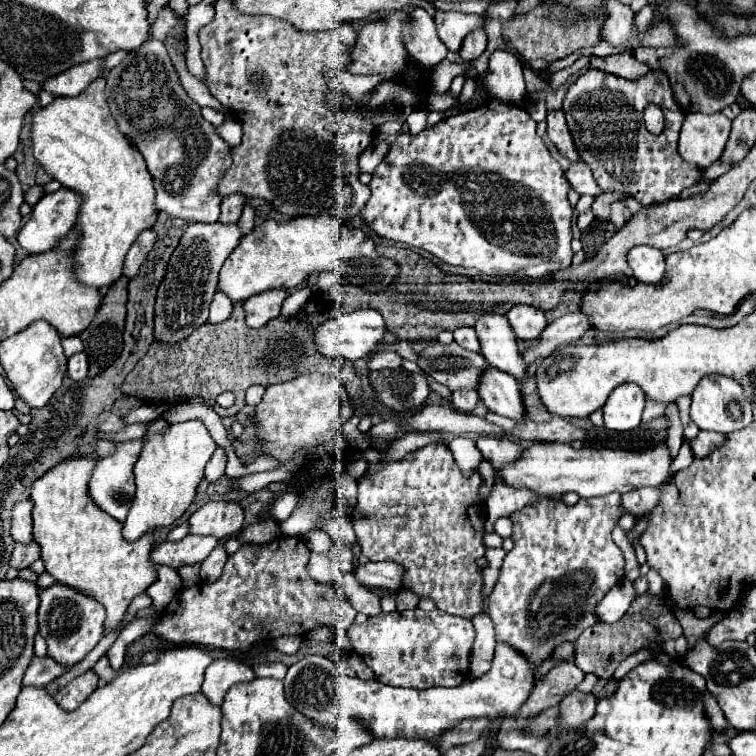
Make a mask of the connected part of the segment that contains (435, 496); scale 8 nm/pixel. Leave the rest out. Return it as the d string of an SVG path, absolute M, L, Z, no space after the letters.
M441 443L425 445L401 461L387 463L373 475L361 477L359 515L353 519L361 553L369 561L391 559L407 565L403 587L419 597L431 597L449 615L473 619L485 603L479 567L475 565L475 559L485 555L479 485L479 473L465 477L449 447Z

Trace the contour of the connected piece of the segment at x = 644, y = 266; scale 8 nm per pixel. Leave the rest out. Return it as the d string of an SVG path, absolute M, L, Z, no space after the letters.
M637 245L627 253L627 263L639 283L659 283L665 273L665 257L659 249Z

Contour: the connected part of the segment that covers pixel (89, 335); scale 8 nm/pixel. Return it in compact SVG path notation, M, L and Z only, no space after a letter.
M121 277L115 281L115 285L109 289L109 293L103 297L103 303L97 311L97 317L93 319L91 327L83 331L79 337L85 345L87 359L89 359L89 375L95 377L101 371L105 371L109 365L113 365L123 349L123 329L125 329L125 303L127 303L127 283L129 279Z

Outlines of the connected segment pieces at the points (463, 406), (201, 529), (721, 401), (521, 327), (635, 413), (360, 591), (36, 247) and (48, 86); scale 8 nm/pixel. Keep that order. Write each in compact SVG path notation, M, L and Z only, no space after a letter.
M459 389L459 391L451 393L451 401L459 411L473 411L479 397L477 397L475 389Z
M209 501L189 517L191 535L211 535L221 539L233 537L243 527L243 509L237 503Z
M707 375L699 381L699 385L693 391L693 403L691 403L691 419L697 423L699 429L705 431L717 431L717 433L731 433L737 429L747 427L753 421L751 413L751 401L747 399L743 387L731 377L725 375Z
M513 305L507 311L507 319L515 331L515 337L523 339L523 341L537 339L541 335L543 327L547 325L545 313L531 305Z
M623 383L623 387L617 387L603 405L605 427L617 433L635 429L641 423L643 405L645 395L641 387L635 387L635 383Z
M349 573L343 577L343 585L341 585L347 601L359 611L359 613L365 613L367 617L371 615L377 615L381 611L381 605L379 605L379 595L369 591L367 587L361 587L355 577Z
M67 187L47 193L33 209L31 219L19 231L17 241L29 253L43 253L55 247L63 235L75 225L83 197Z
M101 59L87 61L67 69L63 75L55 75L43 83L43 89L53 97L75 97L87 89L87 85L101 75Z

